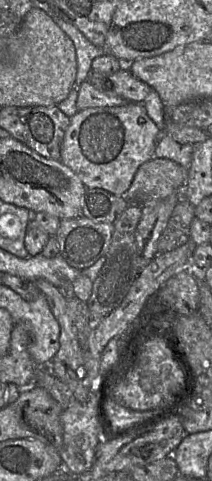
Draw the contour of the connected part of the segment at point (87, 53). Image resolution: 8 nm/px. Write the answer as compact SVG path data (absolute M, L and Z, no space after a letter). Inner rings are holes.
M54 17L54 20L74 43L77 57L76 87L78 87L83 82L87 81L92 71L92 62L94 59L104 55L106 52L103 48L97 47L91 43L74 25L59 17Z

